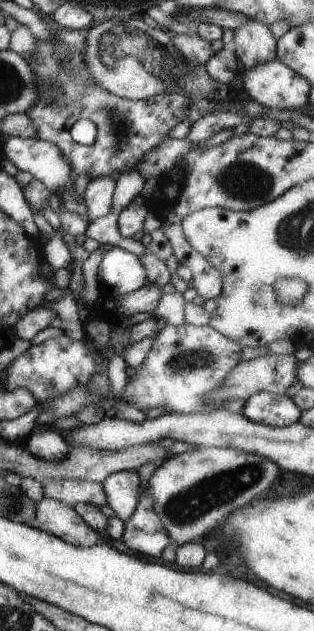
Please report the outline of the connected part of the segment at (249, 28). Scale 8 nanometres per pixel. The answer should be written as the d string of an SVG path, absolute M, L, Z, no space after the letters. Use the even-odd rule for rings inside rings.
M251 18L235 29L232 49L243 70L277 59L277 39L270 26Z

